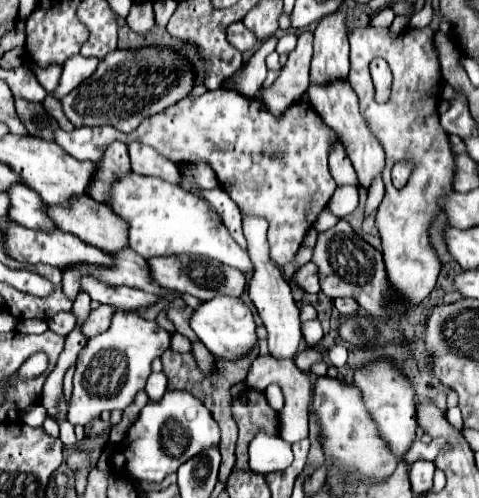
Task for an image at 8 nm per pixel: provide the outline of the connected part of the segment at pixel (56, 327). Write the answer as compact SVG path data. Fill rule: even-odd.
M60 312L48 320L48 328L56 334L62 334L62 336L68 336L74 330L74 326L76 326L76 322L74 322L72 312Z

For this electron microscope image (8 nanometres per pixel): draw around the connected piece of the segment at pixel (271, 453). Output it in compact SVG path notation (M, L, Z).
M260 430L250 442L250 470L254 474L268 474L274 470L286 470L292 462L290 444L278 434Z

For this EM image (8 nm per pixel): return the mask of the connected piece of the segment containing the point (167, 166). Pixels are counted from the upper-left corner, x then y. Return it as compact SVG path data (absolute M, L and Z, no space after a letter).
M130 142L128 152L130 152L130 164L134 172L144 176L158 176L166 182L180 184L182 176L178 166L172 160L158 154L152 146L146 146L142 142Z

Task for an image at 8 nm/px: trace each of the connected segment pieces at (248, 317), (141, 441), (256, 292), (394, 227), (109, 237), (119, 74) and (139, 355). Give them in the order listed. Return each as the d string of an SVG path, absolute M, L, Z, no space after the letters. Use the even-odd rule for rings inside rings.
M216 296L212 300L202 302L190 318L190 328L196 332L196 336L212 354L228 358L228 360L240 358L242 354L250 352L256 344L256 324L254 324L250 308L244 304L242 298Z
M168 390L158 402L148 402L140 410L138 420L130 426L126 438L114 450L114 468L124 466L128 476L134 480L162 482L184 462L218 444L220 428L214 422L210 410L190 392Z
M246 216L246 218L242 218L242 228L244 228L244 236L248 240L250 260L254 264L254 274L248 282L248 296L250 296L252 304L256 306L256 310L258 310L258 314L268 330L270 354L278 360L292 360L294 354L298 352L300 342L302 342L298 304L292 298L292 288L290 288L288 280L282 276L282 270L268 256L268 242L266 242L268 222L264 218Z
M372 26L350 32L350 74L348 74L348 80L360 98L362 110L366 110L366 120L370 122L370 128L380 138L384 152L386 152L386 166L382 172L382 178L386 184L386 196L384 196L382 204L378 206L378 214L376 214L376 226L380 230L382 254L384 254L386 274L388 274L388 282L390 282L390 302L388 302L386 310L390 314L410 314L434 290L434 284L436 284L436 278L440 272L438 256L434 254L430 240L428 240L428 226L438 212L438 204L436 204L438 198L452 190L450 170L454 170L454 158L450 158L448 136L442 130L442 126L438 126L438 86L442 84L442 76L440 76L438 52L434 46L434 30L432 28L408 28L406 32L402 32L396 38L392 38L386 28L372 28ZM374 58L384 58L394 74L392 94L390 94L388 102L384 102L384 104L376 104L376 100L374 100L374 84L372 84L370 70L368 70L368 66ZM404 158L412 160L416 164L416 168L410 176L410 182L402 190L398 190L392 186L390 170L398 160L404 160Z
M76 196L70 198L68 206L48 206L48 218L56 224L56 228L60 228L62 232L70 232L74 236L78 236L80 240L84 240L86 244L98 246L100 250L106 252L116 252L128 246L126 242L126 222L122 222L116 214L110 212L110 206L94 202L90 196Z
M114 50L100 62L98 70L84 80L84 98L82 88L74 88L68 96L62 98L62 110L76 128L112 124L122 132L132 132L144 118L158 114L188 96L192 86L194 68L188 66L174 50Z
M116 312L112 318L112 324L106 332L94 336L88 340L88 344L78 354L76 362L76 374L74 374L74 390L70 398L70 410L68 410L68 422L70 424L82 424L86 426L94 418L100 418L104 410L124 410L136 396L138 390L144 388L148 376L150 376L150 364L154 358L158 358L166 348L170 346L170 334L160 328L154 320L138 318L134 312Z

